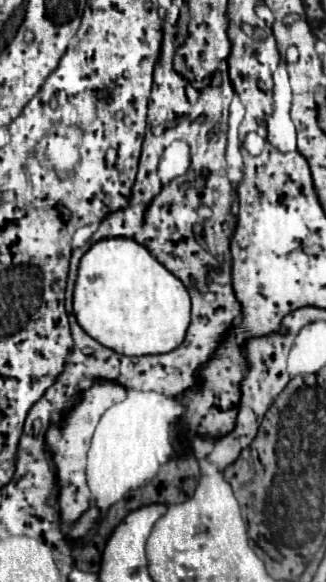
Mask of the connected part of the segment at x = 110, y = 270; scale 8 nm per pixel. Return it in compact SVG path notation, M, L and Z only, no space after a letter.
M105 238L93 244L81 258L79 276L75 282L73 310L79 326L99 344L125 356L145 356L171 352L185 340L191 300L183 282L175 278L157 258L153 258L147 248L129 238Z

